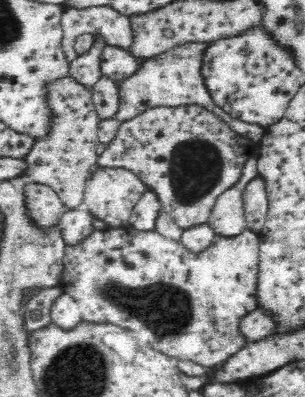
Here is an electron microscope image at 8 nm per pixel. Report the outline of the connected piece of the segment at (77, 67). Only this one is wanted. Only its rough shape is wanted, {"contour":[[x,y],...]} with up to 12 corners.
{"contour":[[98,36],[86,54],[68,65],[68,76],[91,87],[102,75],[99,58],[106,43]]}

